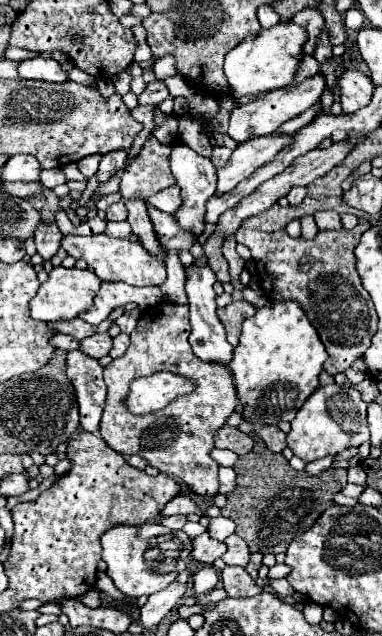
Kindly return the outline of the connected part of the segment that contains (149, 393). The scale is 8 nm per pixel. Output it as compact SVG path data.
M168 370L154 372L130 382L130 392L124 400L126 408L134 412L136 408L150 408L150 414L166 408L172 400L182 394L190 394L196 388L192 378L174 374Z

